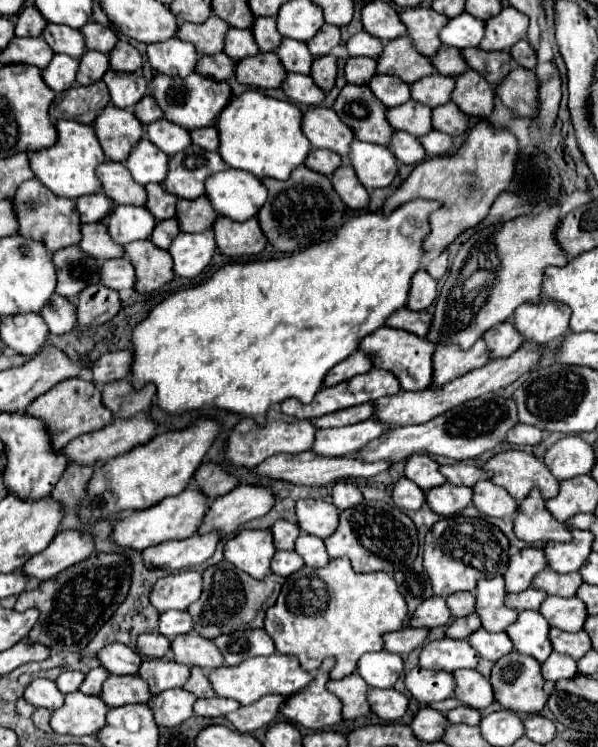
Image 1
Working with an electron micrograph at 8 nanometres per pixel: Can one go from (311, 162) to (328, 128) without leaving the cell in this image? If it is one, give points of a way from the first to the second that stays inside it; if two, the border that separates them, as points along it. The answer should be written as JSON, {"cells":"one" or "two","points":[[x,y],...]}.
{"cells":"two","points":[[312,148],[332,150],[333,152],[336,152],[337,154],[339,154],[339,156],[342,156],[346,160]]}

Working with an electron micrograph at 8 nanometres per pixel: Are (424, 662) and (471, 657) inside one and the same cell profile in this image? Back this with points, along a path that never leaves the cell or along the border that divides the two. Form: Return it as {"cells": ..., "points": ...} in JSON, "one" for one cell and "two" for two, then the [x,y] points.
{"cells":"one","points":[[448,661]]}

